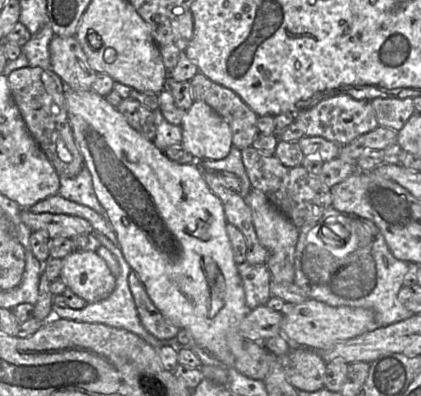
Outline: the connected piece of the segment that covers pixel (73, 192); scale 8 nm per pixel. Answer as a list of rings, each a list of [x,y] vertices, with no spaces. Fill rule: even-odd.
[[[83,167],[74,178],[60,178],[59,195],[65,199],[87,206],[105,216],[105,210],[95,194],[92,176],[87,167]]]

